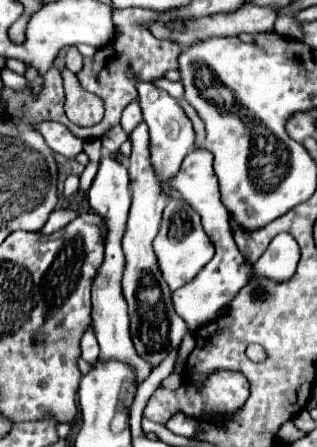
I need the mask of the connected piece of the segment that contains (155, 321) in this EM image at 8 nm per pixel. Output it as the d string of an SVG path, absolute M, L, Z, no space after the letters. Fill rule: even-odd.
M139 123L131 133L131 145L133 153L129 157L129 177L131 177L131 191L133 191L133 203L129 211L127 229L123 235L123 253L125 253L125 269L121 279L123 297L129 305L129 319L131 319L131 341L137 349L137 353L149 361L151 369L155 369L173 349L179 347L183 341L183 335L189 331L187 323L177 317L173 303L171 303L171 291L165 285L165 279L161 277L161 271L157 269L157 259L153 253L153 239L159 233L161 213L167 205L165 191L161 189L161 183L155 175L155 169L151 165L149 155L149 129L145 123Z

